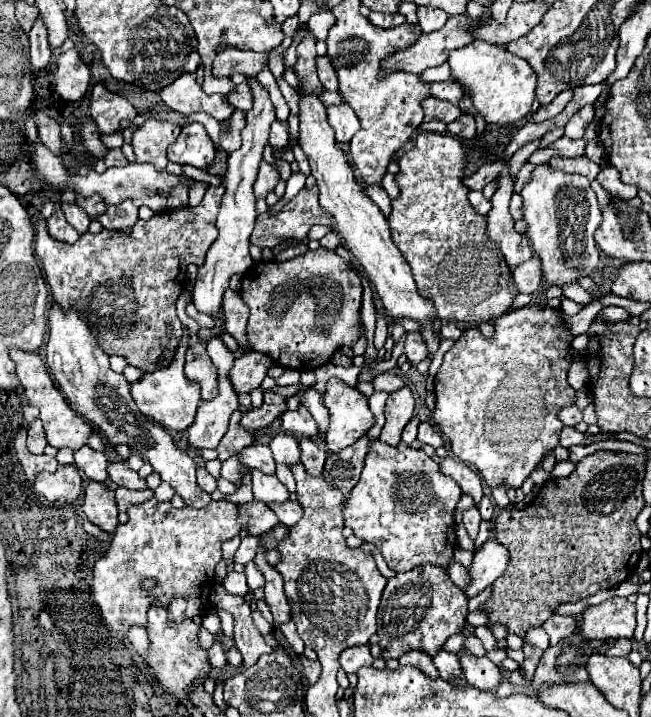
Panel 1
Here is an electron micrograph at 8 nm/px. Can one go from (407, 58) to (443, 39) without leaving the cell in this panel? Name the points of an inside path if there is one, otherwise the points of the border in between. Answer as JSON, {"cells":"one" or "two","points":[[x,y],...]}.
{"cells":"one","points":[[426,52]]}

